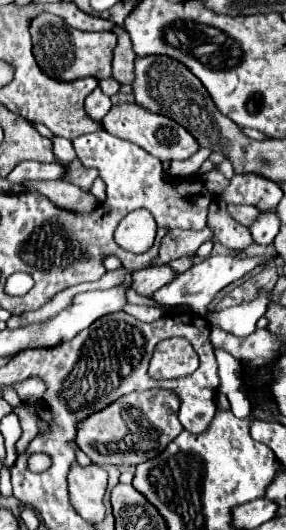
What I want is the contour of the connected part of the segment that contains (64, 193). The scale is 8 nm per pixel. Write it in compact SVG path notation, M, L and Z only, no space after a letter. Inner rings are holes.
M25 181L29 189L43 193L51 199L57 207L63 207L65 211L77 211L77 215L85 215L85 211L93 211L97 207L95 197L91 193L81 191L77 185L67 181Z

